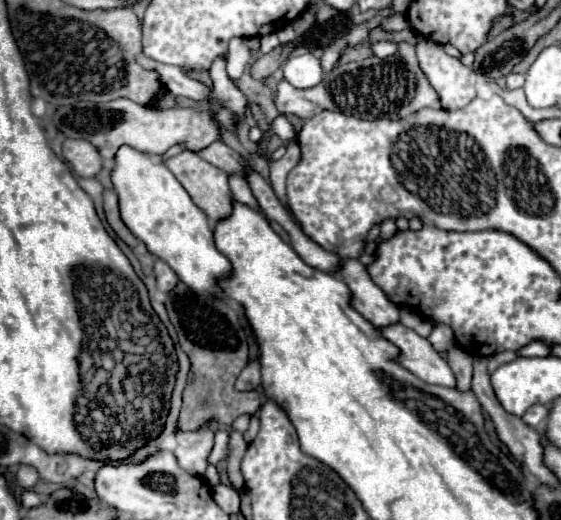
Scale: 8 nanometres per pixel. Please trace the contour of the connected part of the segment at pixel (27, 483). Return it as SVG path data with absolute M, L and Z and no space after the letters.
M22 465L22 467L18 469L18 473L16 473L16 481L18 481L18 485L20 485L22 489L32 489L32 487L40 481L40 477L38 477L36 469L30 469L30 467Z

